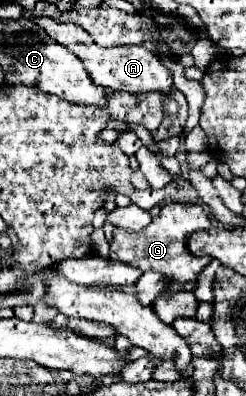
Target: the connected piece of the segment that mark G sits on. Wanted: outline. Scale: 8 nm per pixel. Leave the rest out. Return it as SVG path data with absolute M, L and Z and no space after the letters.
M164 203L160 209L160 215L152 219L152 223L144 231L124 231L114 229L114 241L110 245L110 259L128 263L130 267L136 267L140 271L160 271L164 277L172 281L168 287L168 293L178 291L194 291L196 289L196 277L198 273L212 261L208 257L196 257L188 251L186 239L190 233L200 231L202 227L210 227L212 219L210 213L204 209L204 205L196 203Z

